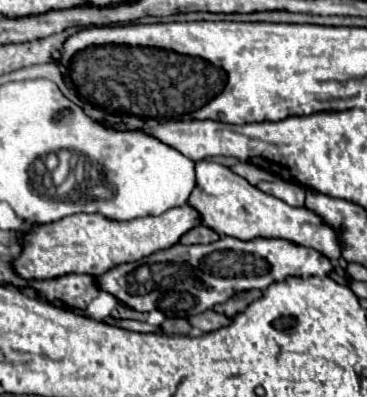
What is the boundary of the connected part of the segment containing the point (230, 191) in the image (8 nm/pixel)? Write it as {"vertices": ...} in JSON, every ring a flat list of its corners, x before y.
{"vertices":[[213,161,195,163,195,191,191,191,187,205,191,205,199,213,199,221,203,225,211,227,219,235,235,237,239,241,251,241,257,237,285,239,293,241,295,245,311,247,333,261,341,257,339,229,323,223,323,219,307,207,291,207,285,201,259,191,247,179,239,177,225,165]]}

